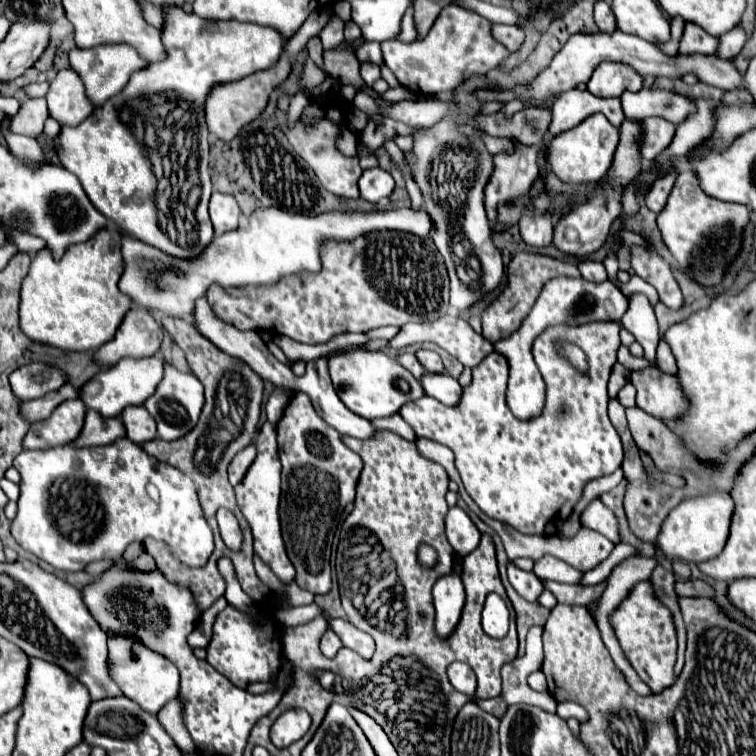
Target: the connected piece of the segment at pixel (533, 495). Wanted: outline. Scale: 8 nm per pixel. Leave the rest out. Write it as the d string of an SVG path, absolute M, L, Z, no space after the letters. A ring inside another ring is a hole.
M599 321L593 325L581 325L579 329L551 327L535 339L532 354L547 385L547 401L543 413L531 421L515 419L505 403L509 363L497 351L489 353L477 367L473 367L473 383L463 389L463 397L457 405L449 407L429 395L423 395L421 399L403 405L403 419L415 429L417 437L427 437L431 441L447 445L455 453L465 491L485 515L511 525L523 535L555 535L581 499L585 485L591 479L613 473L617 467L621 467L623 461L623 445L619 433L615 431L607 415L607 379L611 367L617 361L617 349L621 345L619 329L619 323ZM557 341L577 343L577 347L581 347L587 355L587 371L579 373L567 361L567 357L559 355L555 345Z

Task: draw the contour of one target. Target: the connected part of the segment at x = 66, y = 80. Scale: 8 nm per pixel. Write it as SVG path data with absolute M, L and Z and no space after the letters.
M63 69L57 73L55 81L47 91L49 115L61 125L79 125L87 119L93 109L85 97L83 83L73 69Z

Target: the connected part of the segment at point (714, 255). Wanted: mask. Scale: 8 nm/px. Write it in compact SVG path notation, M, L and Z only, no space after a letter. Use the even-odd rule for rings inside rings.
M683 169L677 175L677 183L669 195L667 207L659 213L657 217L657 227L661 231L661 237L667 245L667 249L671 251L671 255L677 259L677 263L703 287L717 287L721 283L723 271L727 267L727 263L735 257L735 253L739 251L739 243L741 243L741 231L749 221L749 209L745 205L739 203L725 203L719 201L715 197L709 197L701 185L699 185L699 177L693 169Z

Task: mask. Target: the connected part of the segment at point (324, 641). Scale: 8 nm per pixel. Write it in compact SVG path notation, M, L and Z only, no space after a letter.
M327 629L325 635L321 637L321 651L323 651L323 655L329 657L329 659L333 659L341 647L343 647L341 639L331 629Z

